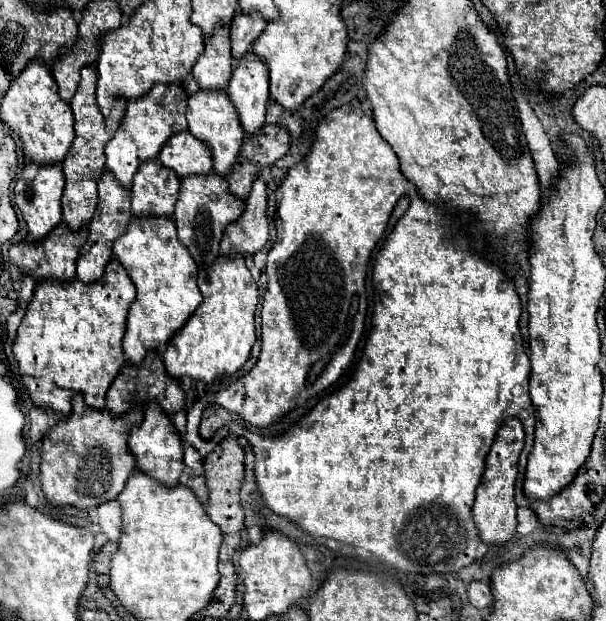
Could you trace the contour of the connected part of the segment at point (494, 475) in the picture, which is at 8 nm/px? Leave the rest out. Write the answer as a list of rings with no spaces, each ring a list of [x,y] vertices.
[[[506,419],[498,429],[496,439],[486,455],[486,469],[482,481],[476,489],[476,501],[472,507],[474,523],[480,531],[480,539],[486,543],[510,541],[516,533],[516,503],[514,503],[514,483],[518,475],[518,455],[524,447],[524,427],[520,419]]]

